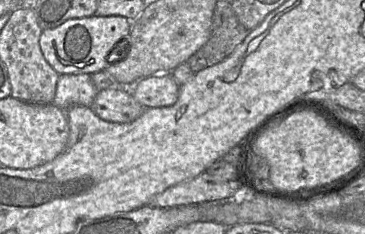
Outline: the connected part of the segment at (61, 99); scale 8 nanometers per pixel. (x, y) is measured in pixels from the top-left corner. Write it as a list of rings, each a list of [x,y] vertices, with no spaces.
[[[60,74],[52,103],[65,112],[72,105],[91,107],[98,91],[89,74]]]

